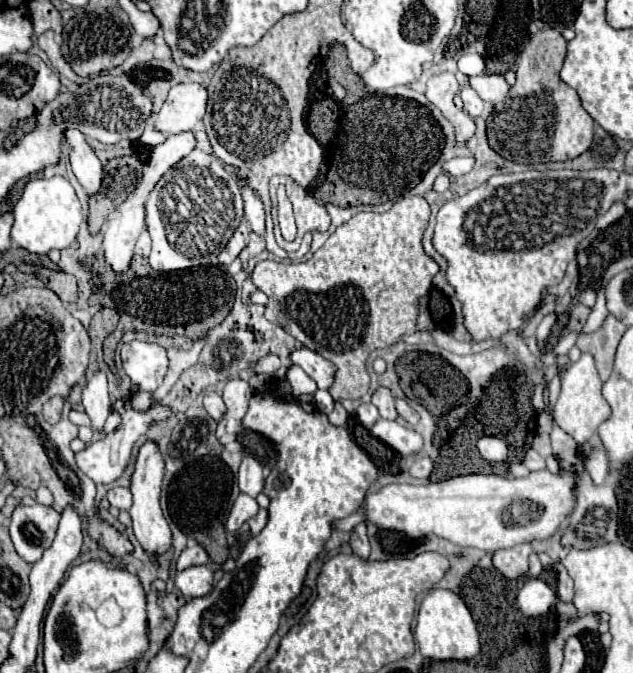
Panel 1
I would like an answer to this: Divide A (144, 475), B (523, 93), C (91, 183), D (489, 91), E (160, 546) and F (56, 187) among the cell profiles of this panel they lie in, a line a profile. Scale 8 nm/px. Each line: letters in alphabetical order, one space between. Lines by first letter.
A E
B
C
D
F

